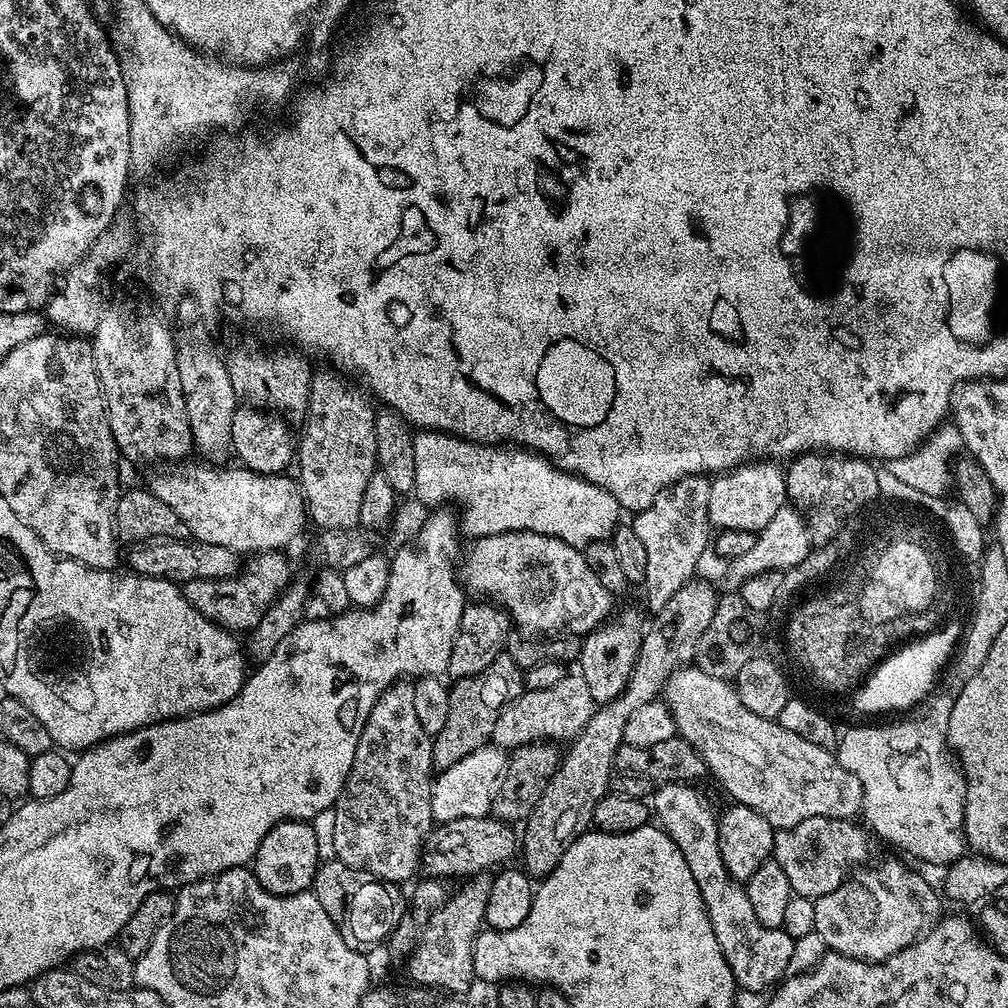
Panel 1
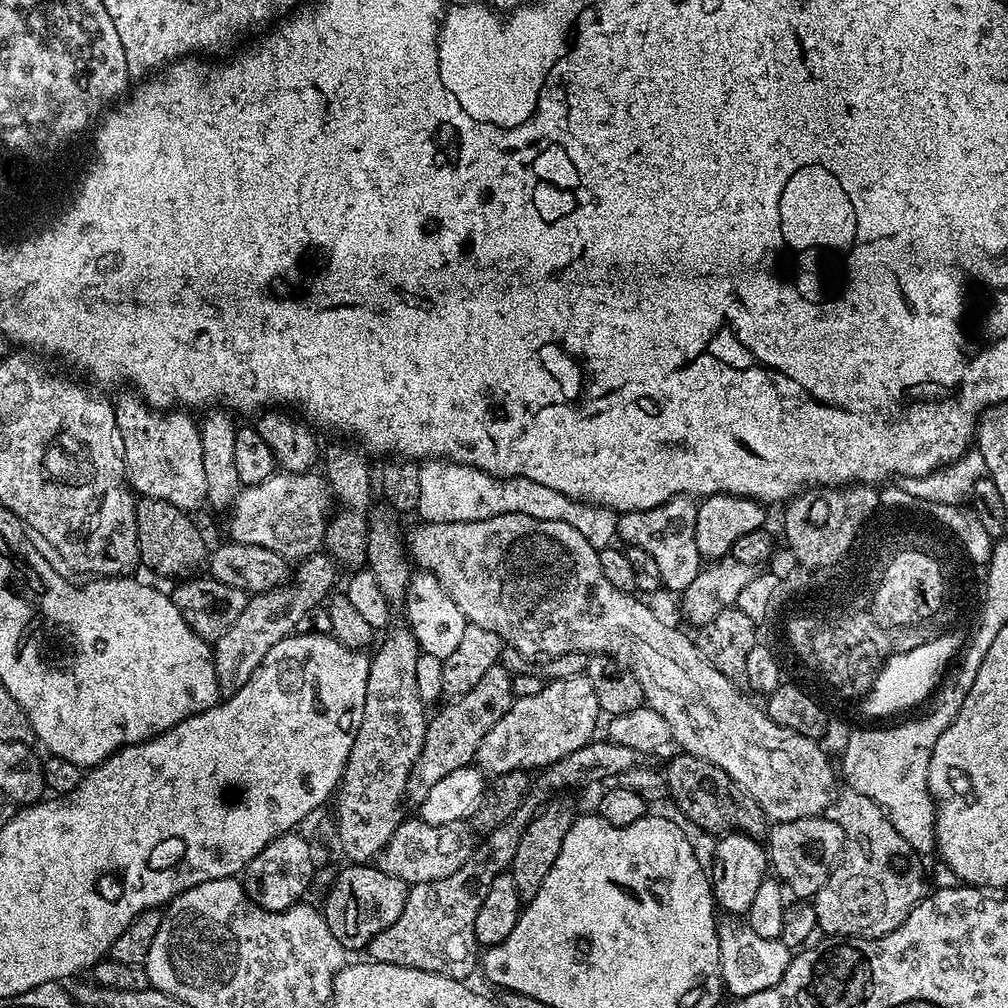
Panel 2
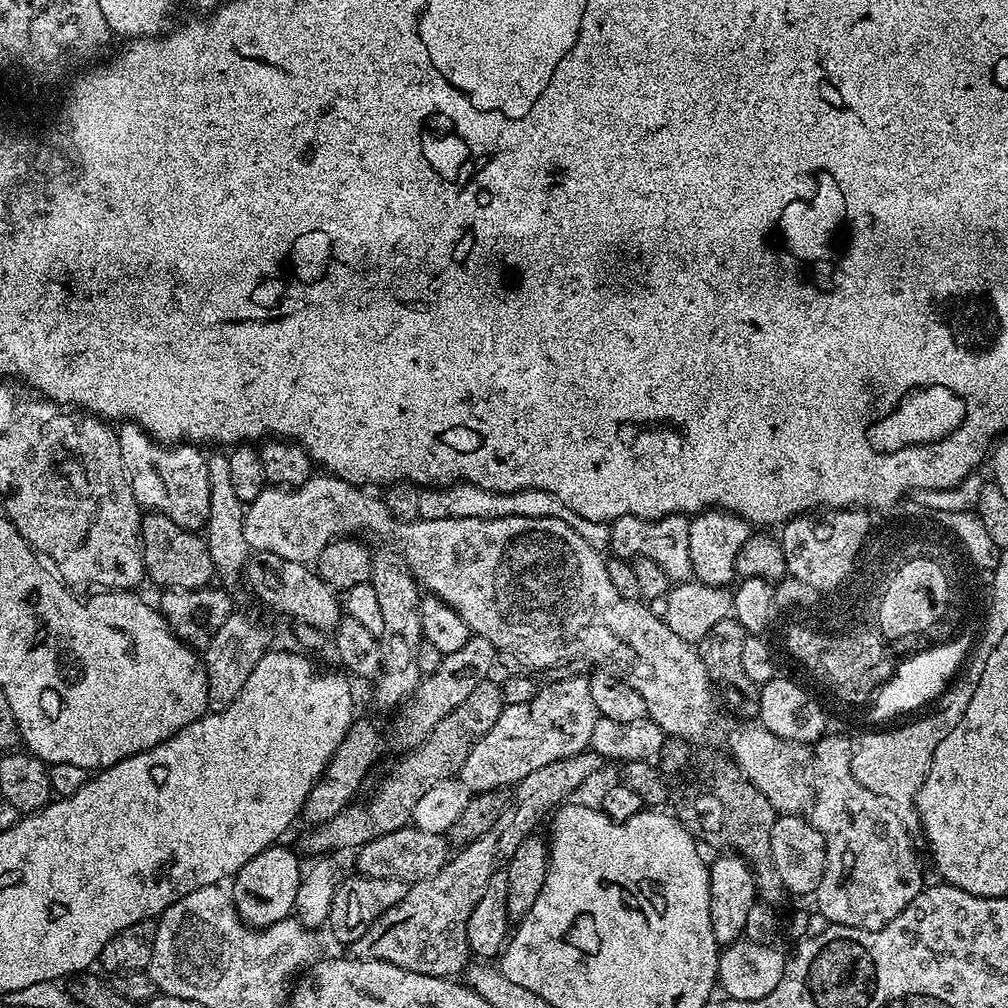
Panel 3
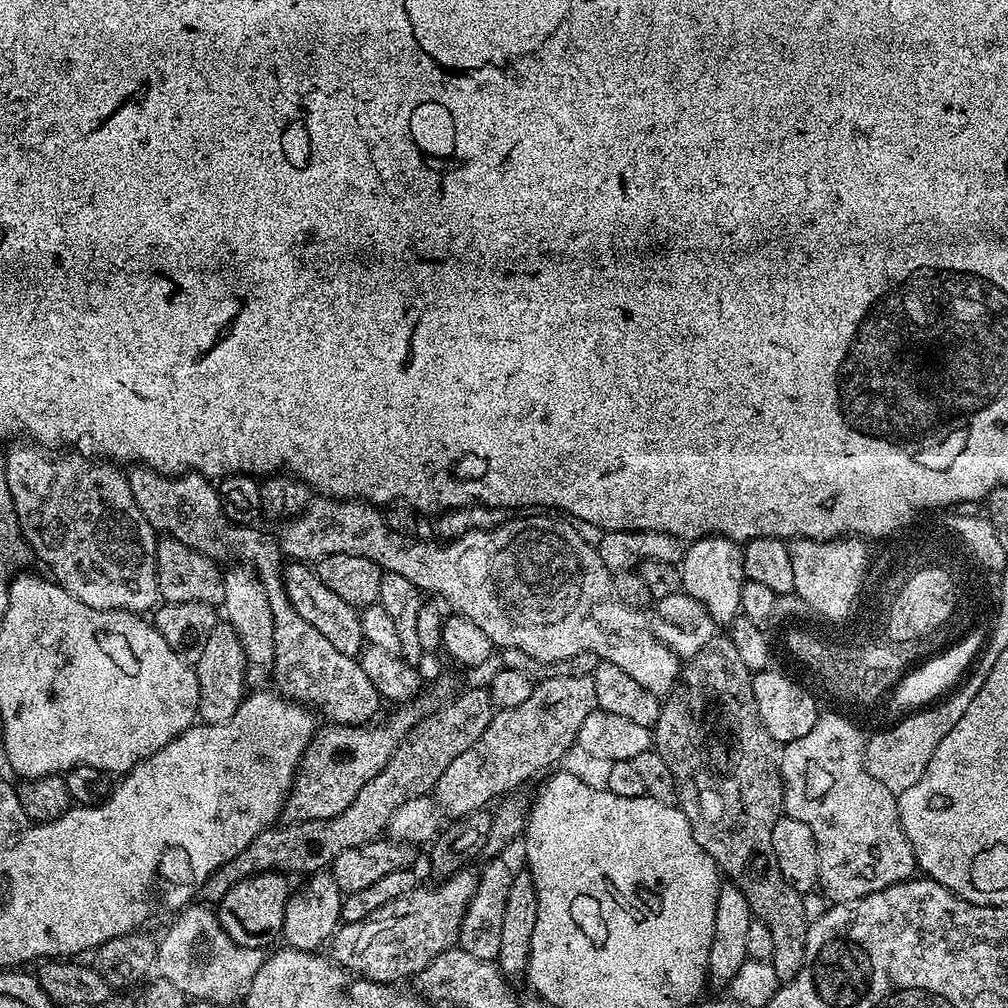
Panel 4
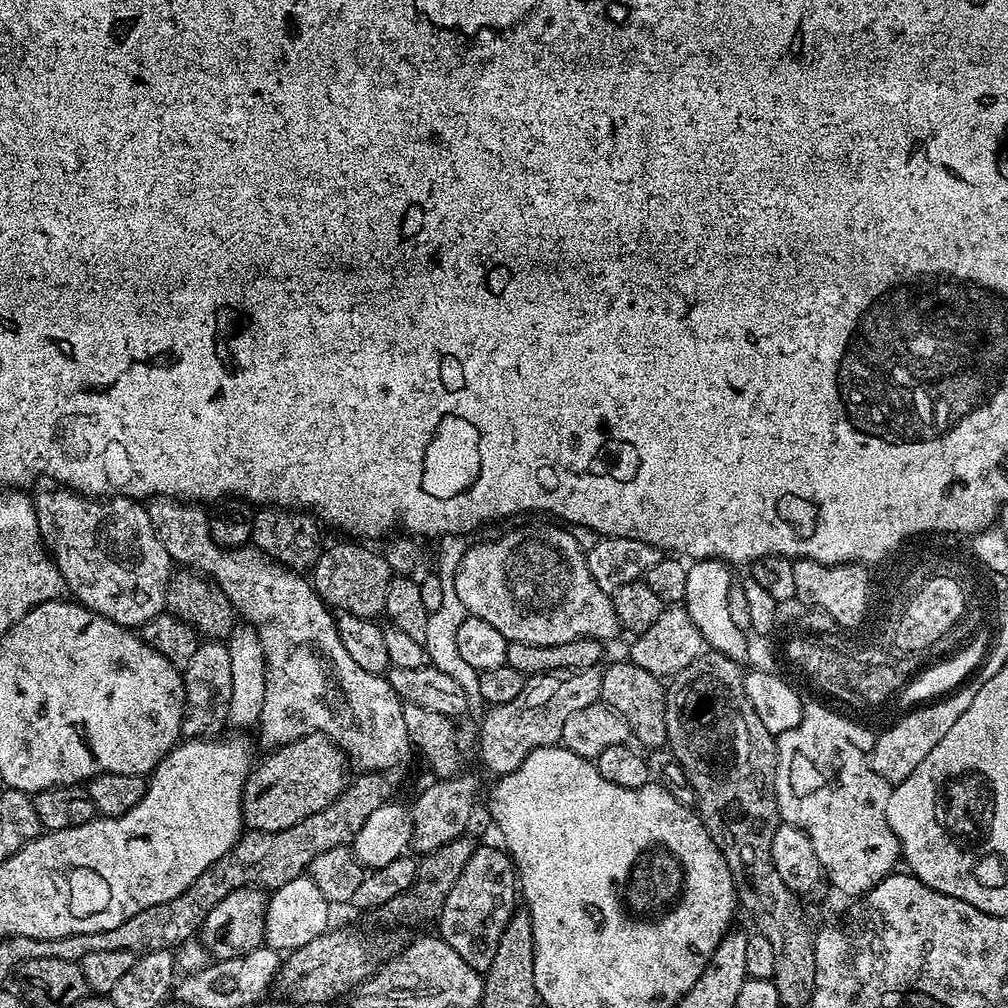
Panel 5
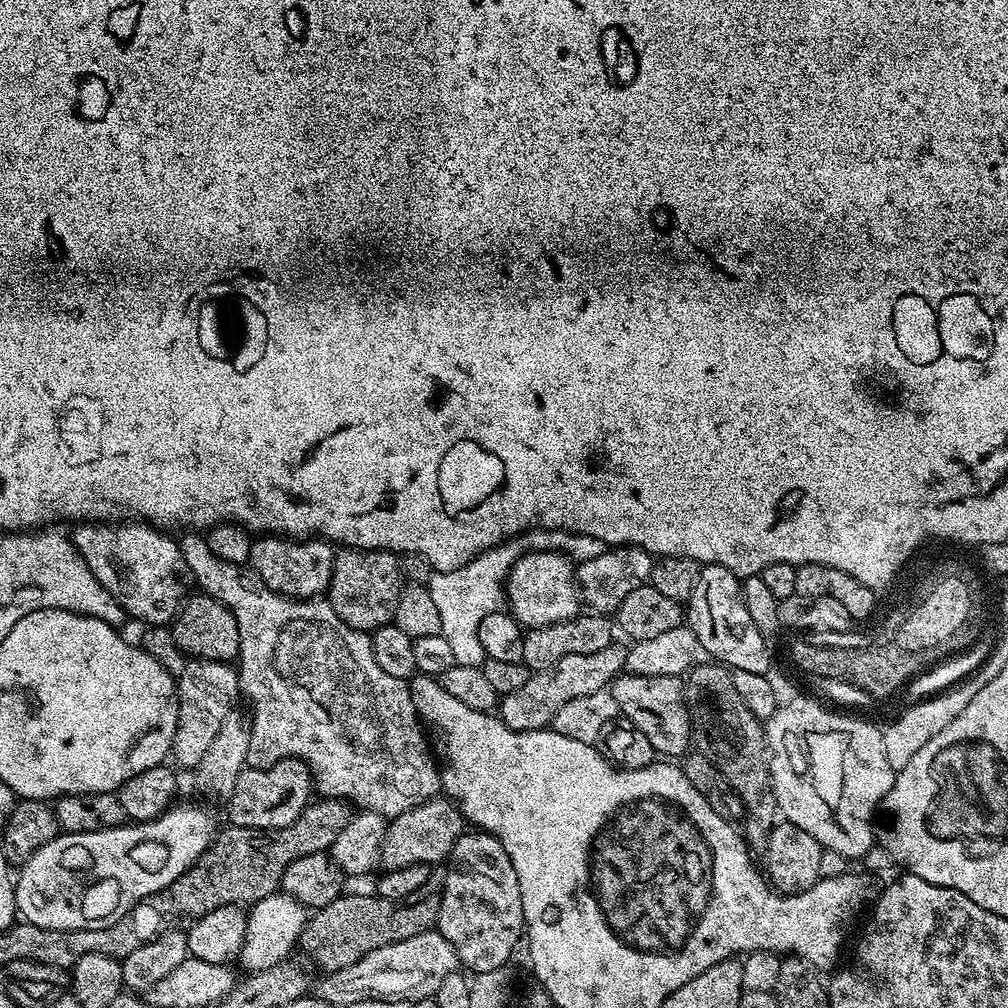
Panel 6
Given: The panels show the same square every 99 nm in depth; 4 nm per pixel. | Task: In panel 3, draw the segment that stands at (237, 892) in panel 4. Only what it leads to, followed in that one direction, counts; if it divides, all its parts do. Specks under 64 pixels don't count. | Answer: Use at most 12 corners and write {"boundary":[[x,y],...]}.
{"boundary":[[277,842],[231,877],[230,899],[252,928],[287,920],[302,877]]}

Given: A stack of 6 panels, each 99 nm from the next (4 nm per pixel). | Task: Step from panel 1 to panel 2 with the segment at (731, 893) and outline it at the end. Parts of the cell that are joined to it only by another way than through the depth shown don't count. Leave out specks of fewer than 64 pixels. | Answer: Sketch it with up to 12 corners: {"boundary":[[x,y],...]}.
{"boundary":[[743,919],[718,928],[720,979],[733,997],[770,990],[794,952]]}

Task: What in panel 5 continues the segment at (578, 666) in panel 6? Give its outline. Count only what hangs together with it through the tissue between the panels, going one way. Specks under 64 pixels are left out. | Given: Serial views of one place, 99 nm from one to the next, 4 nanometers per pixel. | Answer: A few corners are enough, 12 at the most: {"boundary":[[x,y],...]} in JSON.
{"boundary":[[552,669],[491,705],[480,752],[496,774],[562,741],[600,700],[602,671]]}

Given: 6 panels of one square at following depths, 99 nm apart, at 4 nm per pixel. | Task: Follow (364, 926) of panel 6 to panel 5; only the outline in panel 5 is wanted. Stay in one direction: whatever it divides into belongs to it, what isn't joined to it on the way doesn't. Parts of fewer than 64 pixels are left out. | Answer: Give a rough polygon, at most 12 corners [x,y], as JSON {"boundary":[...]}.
{"boundary":[[468,834],[427,853],[410,890],[374,916],[433,923],[478,846]]}

